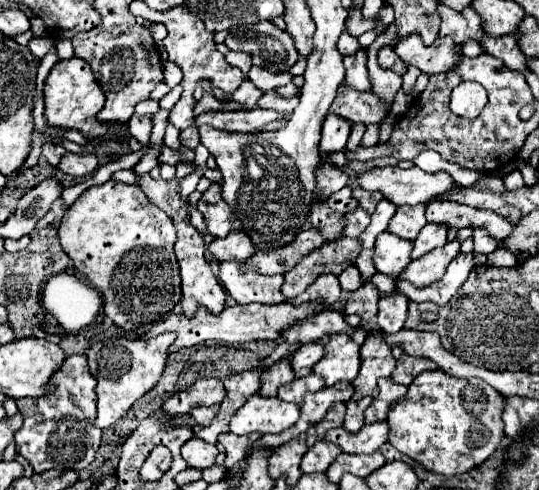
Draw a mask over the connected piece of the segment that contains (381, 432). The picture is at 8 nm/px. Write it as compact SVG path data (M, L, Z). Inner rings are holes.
M371 423L363 425L357 433L349 433L343 427L339 429L329 429L325 439L339 445L345 453L373 453L377 451L383 443L387 443L387 423Z

